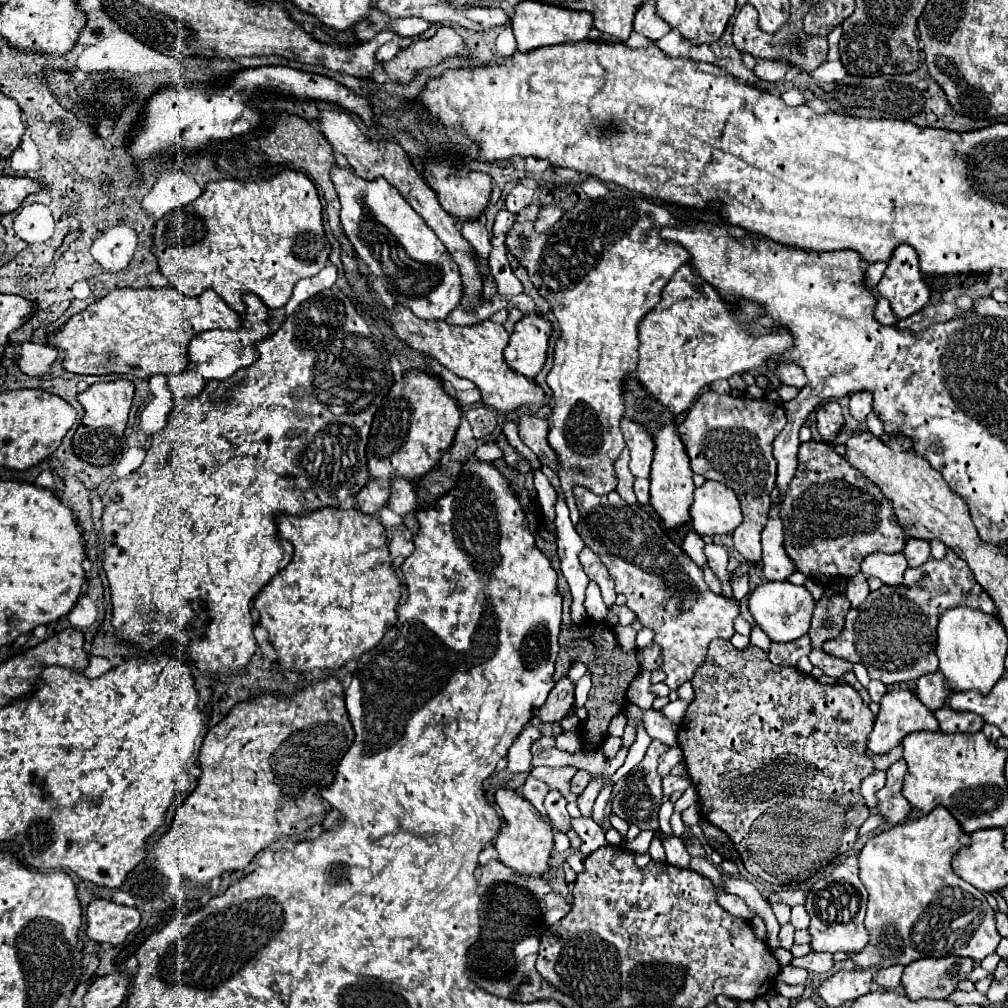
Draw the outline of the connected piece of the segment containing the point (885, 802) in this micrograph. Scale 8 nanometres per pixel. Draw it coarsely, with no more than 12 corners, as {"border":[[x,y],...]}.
{"border":[[906,762],[888,768],[876,792],[876,812],[888,826],[908,820],[912,806],[902,796]]}

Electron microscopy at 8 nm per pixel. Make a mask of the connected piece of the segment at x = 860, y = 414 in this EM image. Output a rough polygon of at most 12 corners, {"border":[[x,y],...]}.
{"border":[[854,392],[850,412],[866,422],[872,412],[872,392]]}

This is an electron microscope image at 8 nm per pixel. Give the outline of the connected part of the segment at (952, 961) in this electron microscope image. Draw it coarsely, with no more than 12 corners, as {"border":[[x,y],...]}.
{"border":[[922,958],[906,966],[910,1000],[942,1000],[968,980],[970,958]]}

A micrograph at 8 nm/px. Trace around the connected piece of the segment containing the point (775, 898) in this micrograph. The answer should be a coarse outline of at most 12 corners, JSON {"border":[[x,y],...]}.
{"border":[[782,890],[768,896],[770,904],[804,904],[806,892]]}

